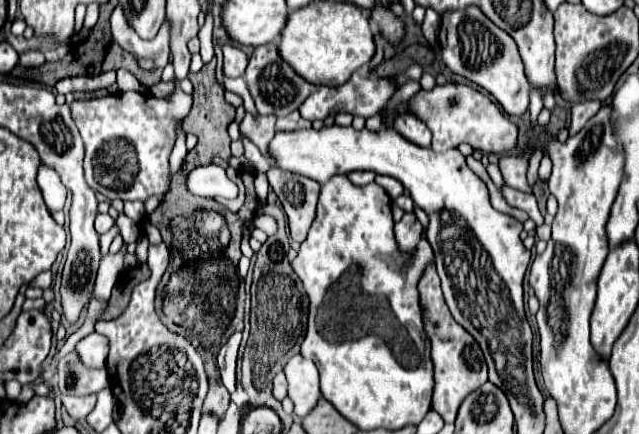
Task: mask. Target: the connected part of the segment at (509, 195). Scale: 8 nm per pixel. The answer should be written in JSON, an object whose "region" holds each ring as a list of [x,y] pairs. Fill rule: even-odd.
{"region":[[[507,184],[501,186],[499,190],[501,190],[501,194],[503,194],[503,198],[507,200],[509,206],[519,208],[519,210],[525,210],[525,212],[529,214],[529,218],[531,218],[537,226],[541,226],[541,224],[544,223],[544,218],[541,216],[539,208],[537,208],[537,200],[535,200],[533,194],[527,194],[527,192],[515,190],[515,188],[507,186]]]}

